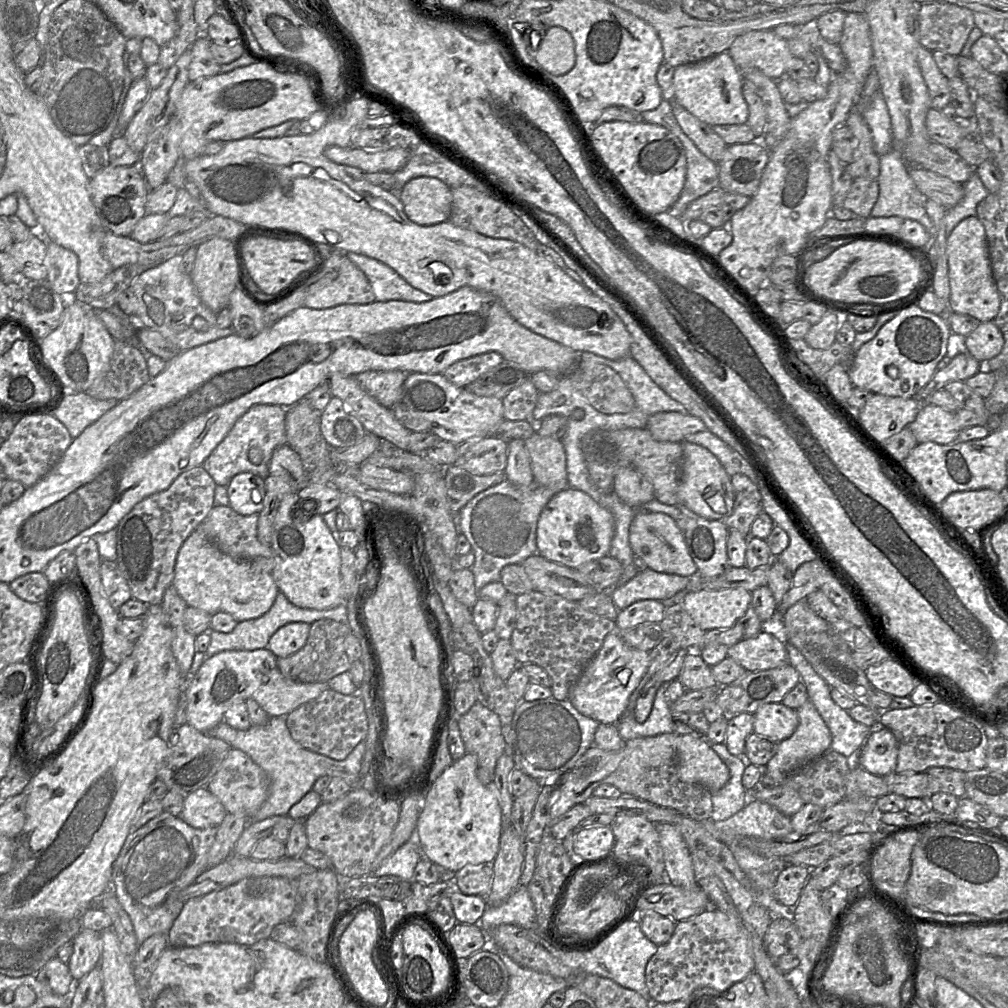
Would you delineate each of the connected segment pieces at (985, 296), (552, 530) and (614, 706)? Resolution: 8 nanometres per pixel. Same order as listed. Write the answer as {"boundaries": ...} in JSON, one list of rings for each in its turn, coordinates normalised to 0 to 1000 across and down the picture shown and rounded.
{"boundaries":[[[[968,214],[955,217],[939,235],[938,253],[942,282],[941,307],[960,312],[973,319],[986,317],[992,293],[986,278],[975,222]]],[[[563,483],[550,490],[536,510],[532,530],[534,550],[543,556],[572,563],[602,552],[609,527],[610,517],[604,506],[583,490]]],[[[614,626],[603,629],[565,685],[563,694],[579,710],[594,717],[612,718],[621,706],[625,689],[634,681],[645,657],[642,646],[629,644],[617,634]]]]}

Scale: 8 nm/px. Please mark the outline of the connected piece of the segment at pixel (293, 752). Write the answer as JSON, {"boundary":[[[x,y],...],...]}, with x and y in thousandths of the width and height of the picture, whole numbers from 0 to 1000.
{"boundary":[[[284,710],[268,711],[263,719],[250,719],[245,724],[232,723],[220,715],[205,727],[243,746],[262,764],[266,771],[265,792],[248,815],[259,814],[270,810],[285,809],[289,801],[310,784],[313,775],[318,770],[337,771],[349,782],[357,779],[357,763],[363,732],[353,739],[344,752],[331,754],[304,743],[294,736],[285,721]]]}

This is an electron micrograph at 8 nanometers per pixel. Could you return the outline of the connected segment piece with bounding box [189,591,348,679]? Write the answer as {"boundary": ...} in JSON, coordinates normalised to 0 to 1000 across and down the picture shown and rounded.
{"boundary":[[[277,586],[274,595],[268,605],[259,612],[255,614],[248,614],[237,617],[232,625],[228,628],[208,626],[207,628],[209,635],[206,644],[203,648],[194,647],[192,649],[191,657],[188,665],[188,670],[190,674],[190,672],[195,668],[196,664],[202,657],[202,655],[210,652],[217,647],[225,645],[251,646],[256,644],[262,644],[265,643],[268,633],[278,622],[289,617],[302,617],[309,620],[311,617],[317,614],[329,614],[334,617],[344,618],[344,603],[341,599],[337,599],[333,602],[322,605],[298,603],[291,600],[285,594],[285,592]]]}

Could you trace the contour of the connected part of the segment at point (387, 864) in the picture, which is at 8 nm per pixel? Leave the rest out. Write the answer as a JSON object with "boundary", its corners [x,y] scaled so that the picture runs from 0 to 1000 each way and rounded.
{"boundary":[[[407,833],[386,849],[379,858],[370,863],[370,868],[392,868],[403,874],[411,874],[410,868],[414,856],[419,852],[417,840],[413,833]]]}

